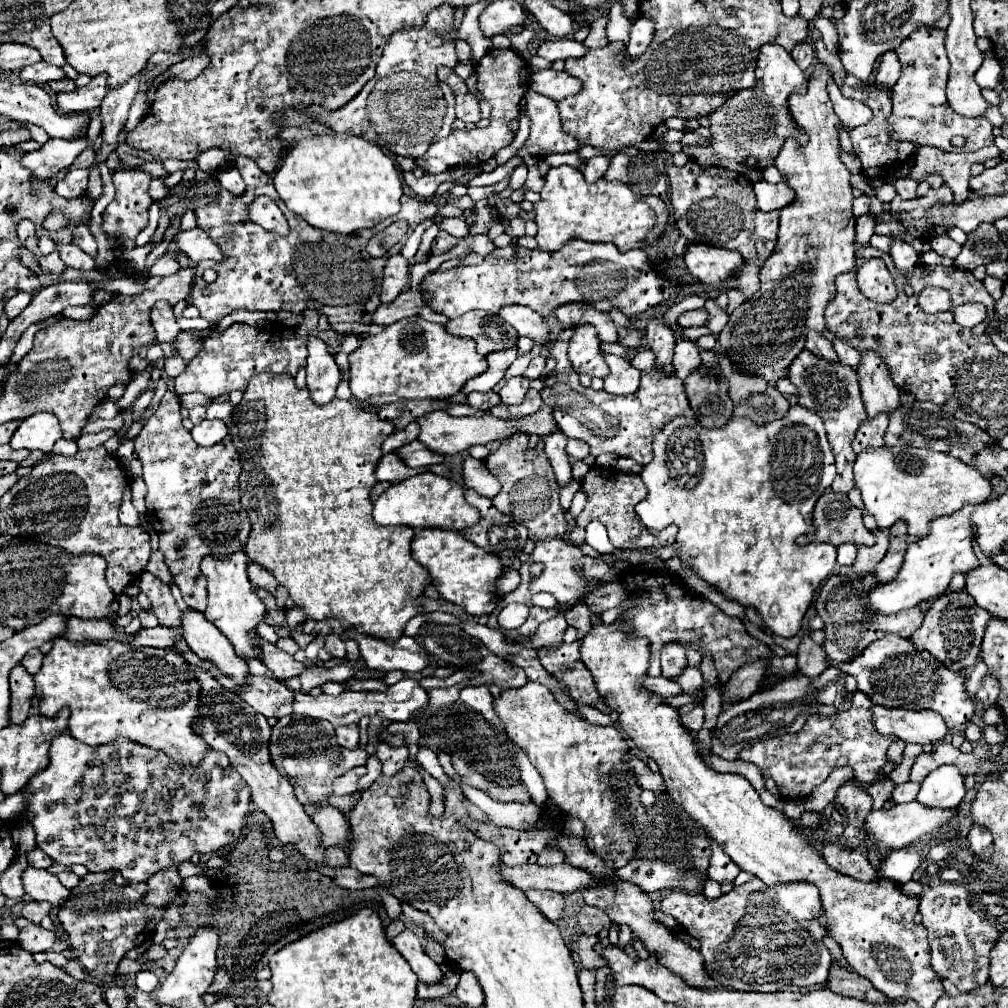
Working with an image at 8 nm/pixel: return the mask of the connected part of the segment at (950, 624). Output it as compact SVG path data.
M966 590L946 592L932 602L930 610L924 616L922 626L910 636L910 640L912 640L912 644L916 644L918 650L930 652L948 670L968 672L980 656L982 638L984 638L984 632L986 632L990 618L992 616L988 612L980 610Z

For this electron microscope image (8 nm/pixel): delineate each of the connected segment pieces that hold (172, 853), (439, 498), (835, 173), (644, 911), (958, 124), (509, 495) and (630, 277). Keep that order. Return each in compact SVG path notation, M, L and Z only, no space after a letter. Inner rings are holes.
M68 732L50 744L50 764L32 776L32 800L26 818L36 830L36 844L58 864L84 864L90 872L120 870L126 880L146 882L160 868L182 864L194 852L212 854L240 840L250 808L250 788L230 766L224 752L208 748L198 766L176 764L164 752L116 738L110 744L88 746Z
M424 472L412 478L406 478L398 484L390 484L380 498L374 502L374 522L380 526L412 526L412 528L448 528L448 530L464 530L478 520L478 512L464 500L464 490L458 482Z
M818 62L814 64L814 72L808 80L808 92L792 94L788 98L790 116L796 128L808 136L808 144L802 146L796 138L784 140L780 154L774 160L774 166L784 176L784 182L796 192L796 198L790 206L784 206L780 210L778 244L772 256L760 268L760 290L730 314L730 322L726 330L720 332L718 336L722 352L730 356L730 360L740 372L760 374L768 380L768 384L776 384L780 376L786 376L784 370L802 352L808 330L816 328L816 332L822 332L826 328L824 308L828 300L832 298L832 280L842 272L850 272L856 264L856 256L854 256L856 220L852 220L854 196L852 196L852 186L850 186L850 170L840 160L842 122L834 114L828 88L826 88L828 82L832 82L832 70L824 62Z
M620 884L620 888L586 888L584 890L584 902L588 906L596 906L602 912L606 912L614 924L628 924L634 932L634 938L642 940L648 952L660 952L658 962L662 966L670 968L674 974L688 980L688 984L700 986L700 988L720 986L714 980L710 980L708 974L704 972L704 958L700 958L698 950L692 950L684 942L676 940L676 936L666 926L662 926L660 922L656 922L652 918L652 912L654 912L652 898L646 892L640 892L640 888L634 888L634 884Z
M920 26L916 28L916 32L912 32L900 46L894 48L900 64L902 64L902 74L892 90L892 116L890 116L890 136L894 140L910 140L914 144L930 144L948 152L974 152L980 150L984 146L990 146L994 142L992 136L992 124L986 116L976 116L976 118L968 118L968 116L960 116L956 114L948 100L946 100L946 80L948 80L948 72L950 72L950 62L946 56L946 48L944 48L944 30L938 28L930 28L930 26ZM954 136L964 136L966 142L960 148L952 146L952 138Z
M514 434L508 440L502 440L500 448L490 452L488 460L484 460L486 468L502 484L502 490L492 498L492 502L502 514L510 514L512 520L516 520L518 524L524 524L532 540L562 538L568 530L568 522L566 522L566 512L560 506L560 496L558 496L560 486L556 482L556 476L552 472L552 466L546 454L534 456L528 462L524 458L526 448L528 448L528 436Z
M568 240L556 252L544 252L540 248L526 250L520 246L494 248L486 258L472 252L460 266L426 275L420 289L430 308L448 318L458 318L470 310L498 312L508 304L524 304L540 316L550 316L554 308L566 302L592 304L602 312L620 308L626 316L636 316L670 300L676 294L676 282L658 276L642 250L620 252L614 244Z

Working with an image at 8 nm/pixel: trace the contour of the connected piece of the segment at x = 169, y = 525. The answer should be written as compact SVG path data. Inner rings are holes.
M172 390L164 394L162 406L158 406L152 416L142 414L140 422L144 422L144 426L134 438L134 446L144 466L142 478L148 486L146 518L160 536L160 552L184 602L204 612L206 578L200 572L200 560L208 552L224 556L224 552L244 548L244 540L250 532L250 518L238 494L240 456L228 436L210 448L198 446L182 426L180 400Z

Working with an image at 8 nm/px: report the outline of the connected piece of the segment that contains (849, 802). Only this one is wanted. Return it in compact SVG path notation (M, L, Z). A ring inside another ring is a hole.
M852 778L846 784L842 784L836 792L836 802L844 808L846 816L848 816L848 826L844 830L844 838L846 844L850 848L858 848L862 844L860 840L860 820L864 820L864 816L872 810L872 798L870 794L856 784L858 780Z

